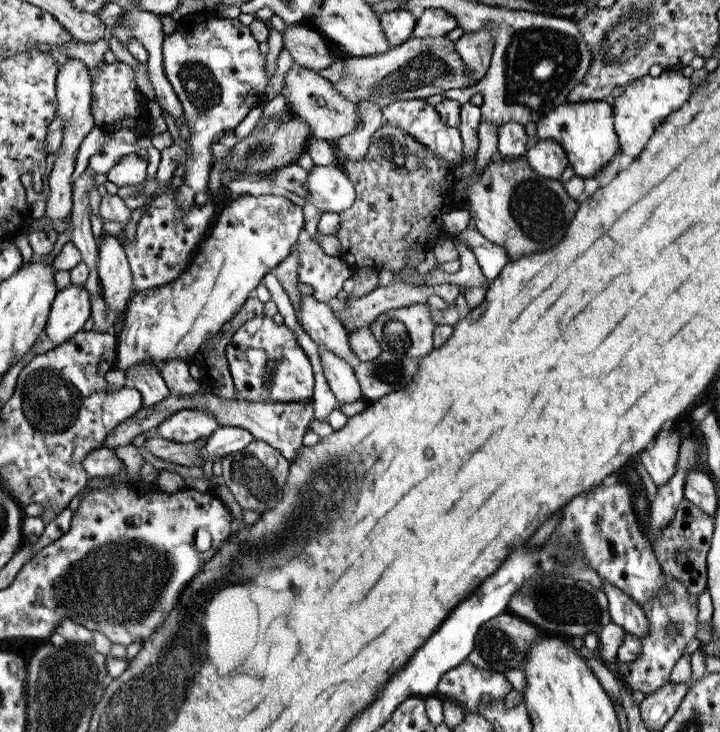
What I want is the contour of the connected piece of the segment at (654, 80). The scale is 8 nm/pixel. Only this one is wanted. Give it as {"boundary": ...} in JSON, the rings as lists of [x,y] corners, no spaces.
{"boundary":[[[664,70],[659,76],[651,75],[642,76],[642,78],[633,80],[624,87],[624,92],[615,98],[613,103],[614,110],[614,128],[618,135],[620,151],[632,158],[636,158],[642,154],[644,147],[650,141],[650,137],[658,130],[658,127],[670,116],[674,111],[682,108],[686,101],[692,96],[693,84],[689,81],[688,71]]]}

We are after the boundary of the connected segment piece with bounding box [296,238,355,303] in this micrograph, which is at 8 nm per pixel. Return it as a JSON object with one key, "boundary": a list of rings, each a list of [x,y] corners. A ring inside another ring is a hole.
{"boundary":[[[316,239],[300,240],[298,245],[298,281],[313,286],[312,297],[327,303],[334,298],[342,284],[355,277],[355,269],[339,256],[332,257],[322,251]]]}

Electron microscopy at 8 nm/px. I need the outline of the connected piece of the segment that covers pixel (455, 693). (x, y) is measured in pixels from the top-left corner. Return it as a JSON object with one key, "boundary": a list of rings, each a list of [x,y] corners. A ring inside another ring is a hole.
{"boundary":[[[470,660],[448,670],[437,685],[436,691],[456,701],[465,713],[476,713],[478,704],[496,701],[513,689],[504,673],[482,670]]]}

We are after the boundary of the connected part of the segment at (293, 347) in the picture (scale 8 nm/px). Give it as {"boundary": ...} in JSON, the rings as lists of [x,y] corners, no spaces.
{"boundary":[[[258,316],[244,322],[234,332],[230,344],[226,344],[226,359],[230,365],[230,373],[234,380],[237,396],[234,400],[245,402],[303,402],[312,398],[315,388],[315,377],[310,359],[298,344],[298,336],[285,324],[273,322],[272,317]]]}

